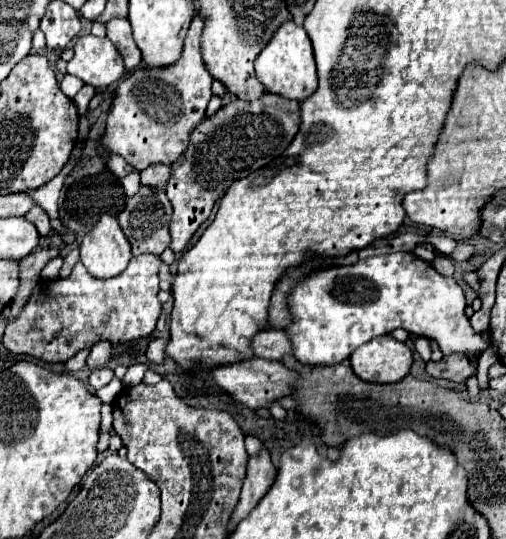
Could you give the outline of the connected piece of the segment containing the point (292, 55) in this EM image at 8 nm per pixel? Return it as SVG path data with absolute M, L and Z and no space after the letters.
M293 21L283 23L273 39L267 43L267 47L259 53L255 61L255 73L257 79L263 83L265 91L277 93L285 99L297 99L303 101L317 89L317 67L313 57L313 47L309 41L309 35L301 25L295 25Z

